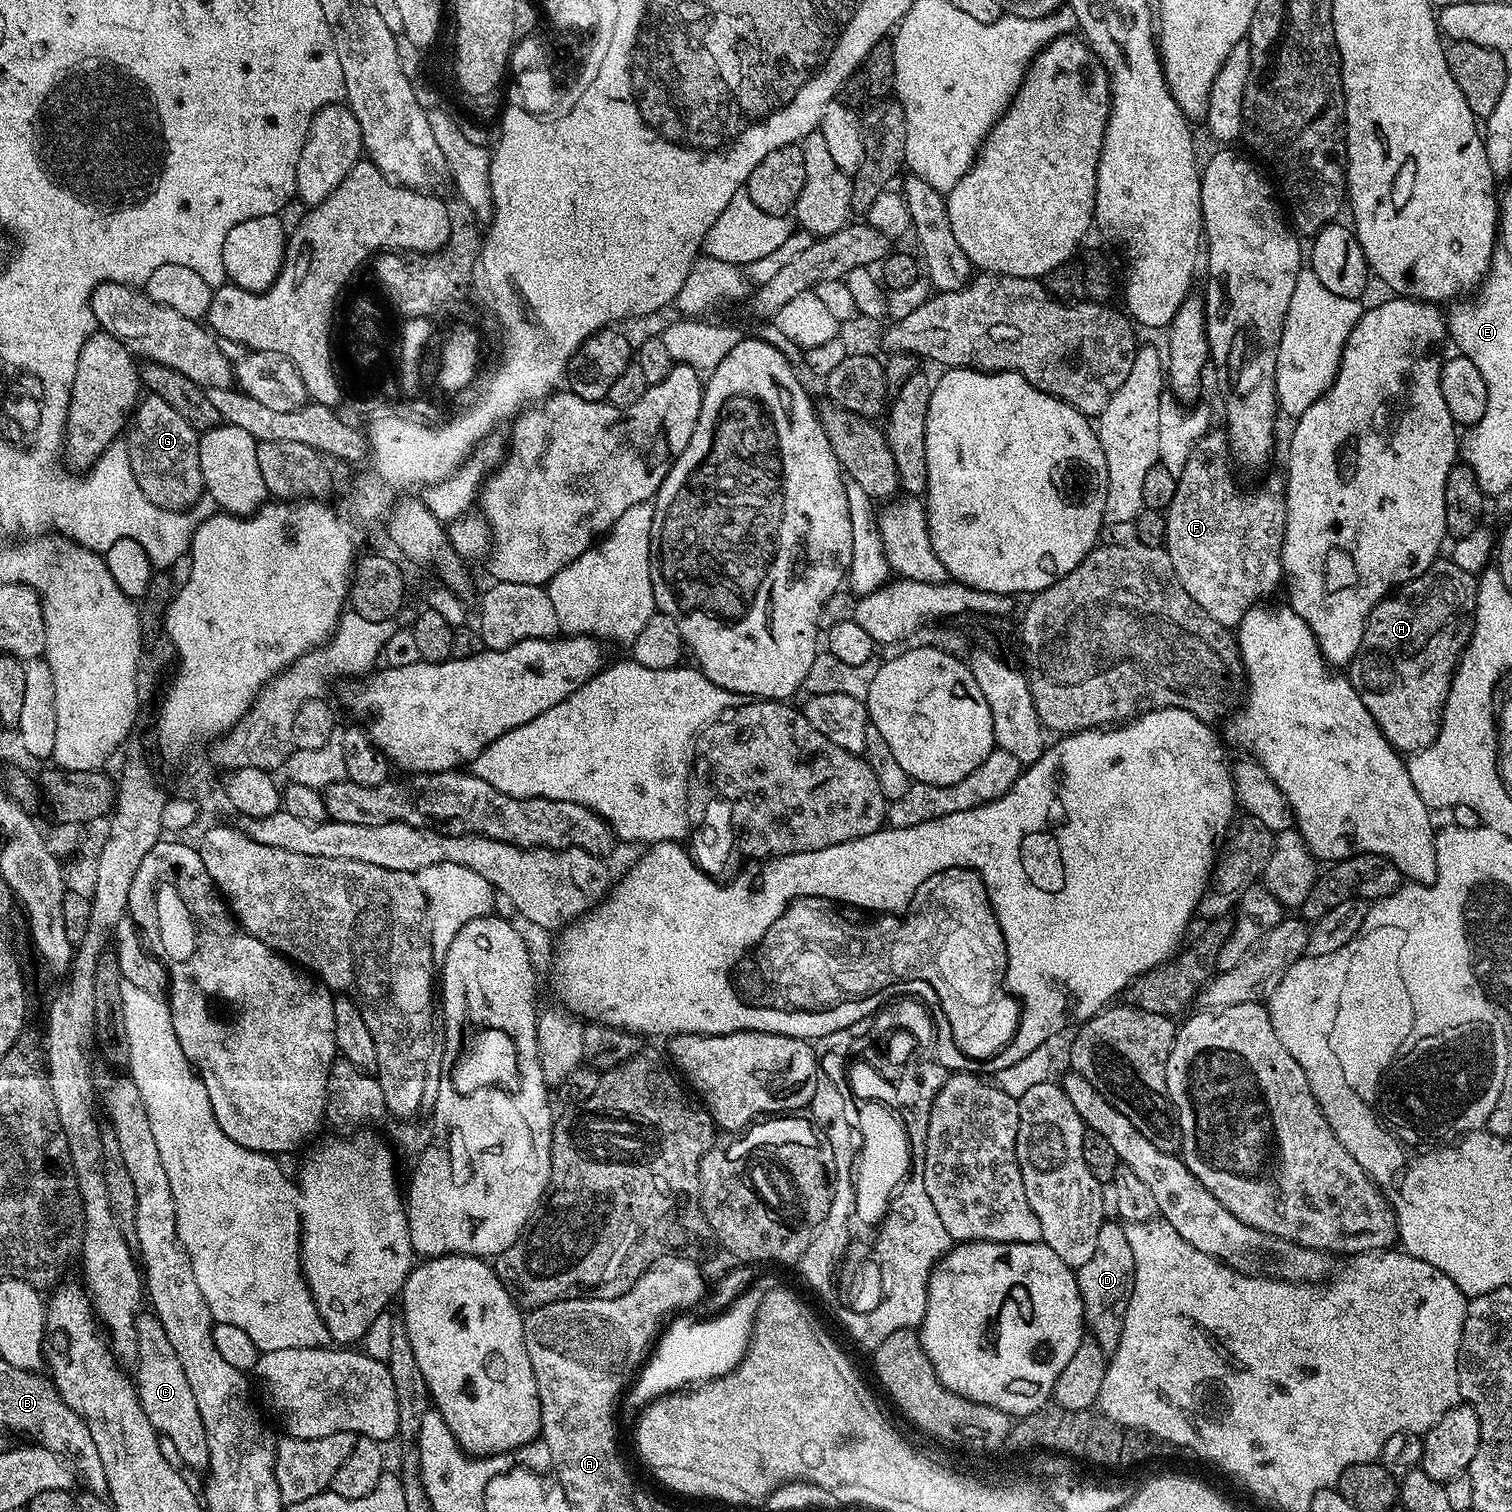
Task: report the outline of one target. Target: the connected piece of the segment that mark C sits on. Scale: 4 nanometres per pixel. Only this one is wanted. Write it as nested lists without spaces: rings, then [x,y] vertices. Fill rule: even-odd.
[[[154,1314],[144,1315],[137,1315],[136,1318],[138,1354],[134,1361],[136,1367],[134,1383],[136,1393],[142,1402],[142,1410],[146,1410],[146,1418],[150,1418],[157,1433],[167,1443],[168,1440],[172,1443],[173,1448],[180,1455],[181,1465],[189,1464],[192,1468],[207,1469],[206,1426],[202,1426],[202,1414],[198,1414],[198,1402],[194,1402],[194,1390],[190,1390],[186,1370],[182,1370],[182,1362],[178,1354],[174,1354],[174,1346],[170,1346],[170,1338],[166,1336],[166,1330],[160,1319]]]

